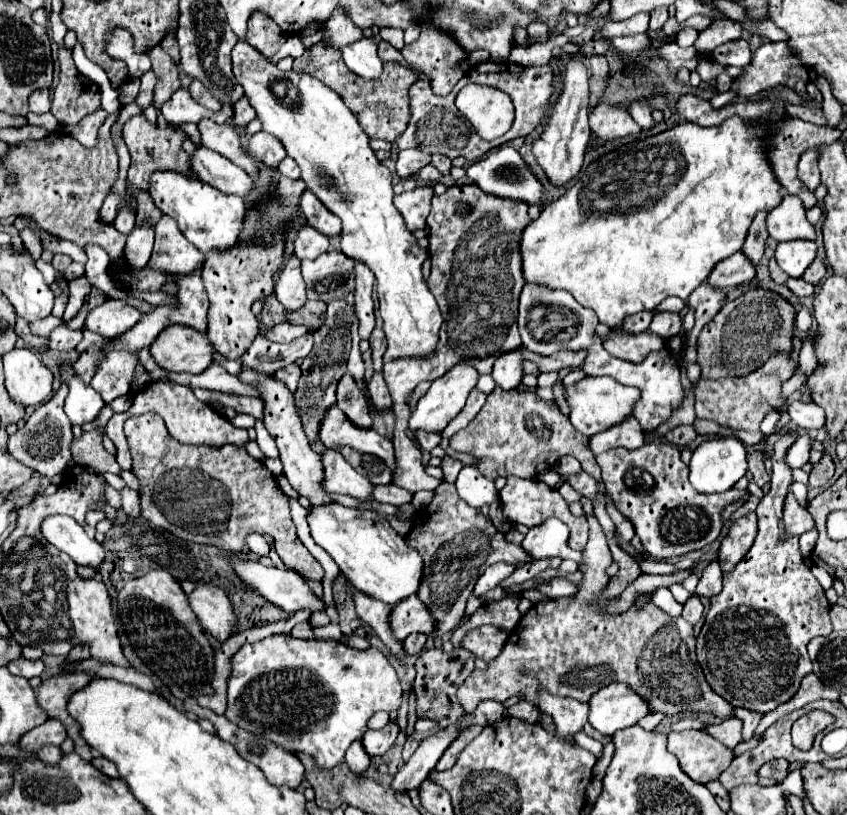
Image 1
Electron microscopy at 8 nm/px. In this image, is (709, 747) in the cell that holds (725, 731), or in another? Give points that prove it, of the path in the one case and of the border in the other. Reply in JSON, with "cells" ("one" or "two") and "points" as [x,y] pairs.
{"cells":"two","points":[[706,729],[714,738],[720,740],[722,744],[725,744],[728,748],[733,749]]}

